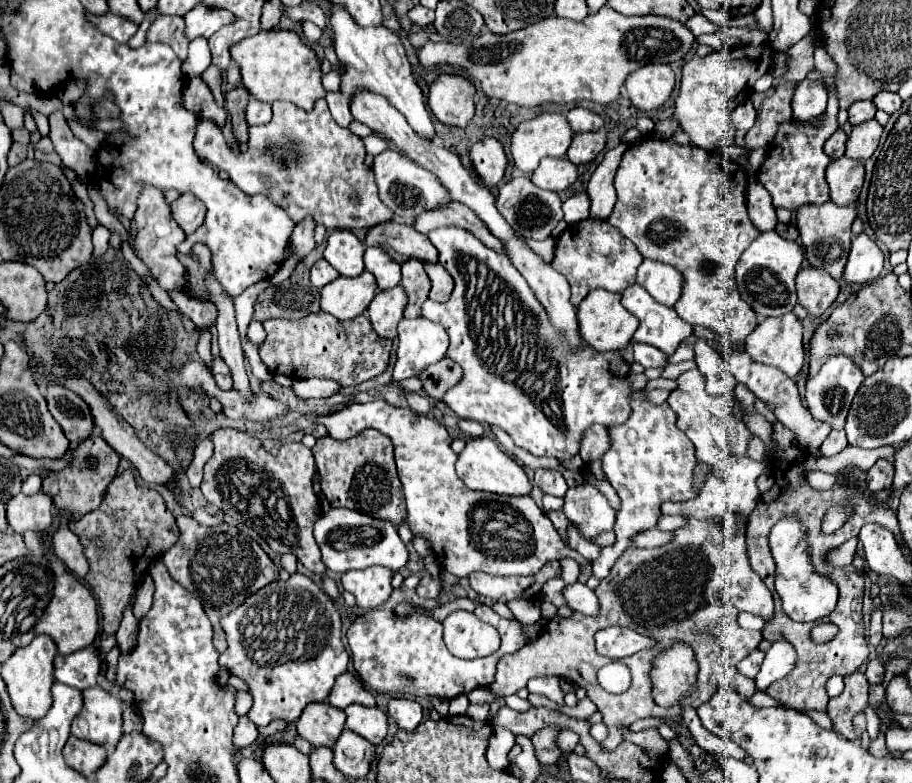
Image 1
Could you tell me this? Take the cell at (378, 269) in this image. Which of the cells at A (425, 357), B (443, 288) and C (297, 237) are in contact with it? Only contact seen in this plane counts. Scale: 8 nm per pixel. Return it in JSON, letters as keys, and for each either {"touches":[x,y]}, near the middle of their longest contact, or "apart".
{"A":"apart","B":"apart","C":"apart"}

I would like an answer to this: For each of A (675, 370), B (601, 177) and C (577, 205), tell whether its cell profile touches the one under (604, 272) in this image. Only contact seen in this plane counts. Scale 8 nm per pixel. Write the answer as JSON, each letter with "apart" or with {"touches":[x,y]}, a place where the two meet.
{"A":"apart","B":{"touches":[597,218]},"C":{"touches":[580,220]}}

